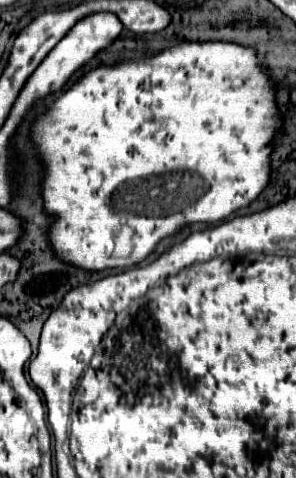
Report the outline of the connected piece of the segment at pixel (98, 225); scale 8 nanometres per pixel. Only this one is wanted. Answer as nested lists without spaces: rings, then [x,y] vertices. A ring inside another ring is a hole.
[[[182,43],[178,47],[166,49],[160,55],[144,57],[144,59],[132,59],[132,61],[120,61],[114,67],[98,67],[90,73],[86,73],[78,83],[74,83],[70,89],[66,89],[54,105],[44,113],[34,129],[32,137],[40,149],[40,155],[46,163],[46,173],[42,181],[42,197],[46,213],[54,215],[54,223],[50,229],[50,241],[56,249],[56,255],[64,261],[70,261],[72,265],[78,265],[88,271],[106,269],[106,267],[130,267],[138,261],[142,261],[146,255],[150,255],[156,247],[156,243],[174,231],[178,231],[186,223],[194,221],[220,221],[228,217],[232,211],[246,207],[250,201],[254,201],[260,191],[266,187],[270,179],[270,151],[272,151],[272,137],[276,135],[280,127],[278,109],[274,103],[274,85],[264,75],[262,65],[256,59],[254,49],[246,49],[234,43]],[[128,225],[134,231],[132,243],[134,251],[130,257],[124,259],[112,259],[114,251],[114,235],[120,233],[120,229]]]

